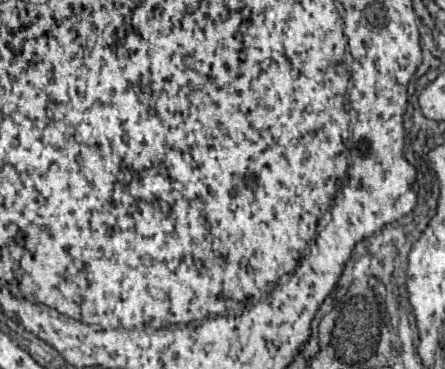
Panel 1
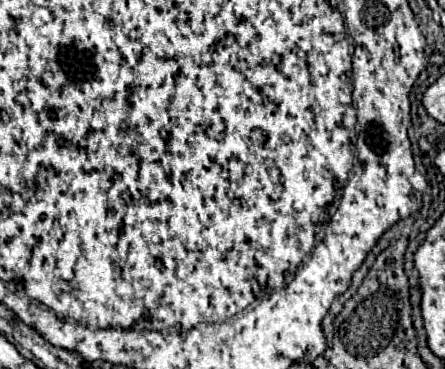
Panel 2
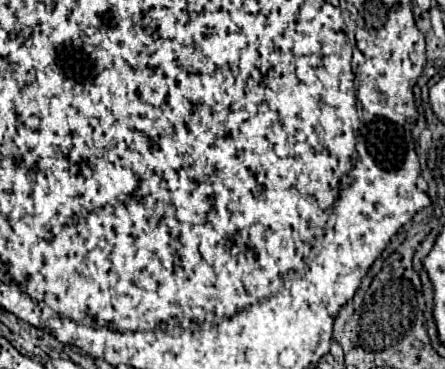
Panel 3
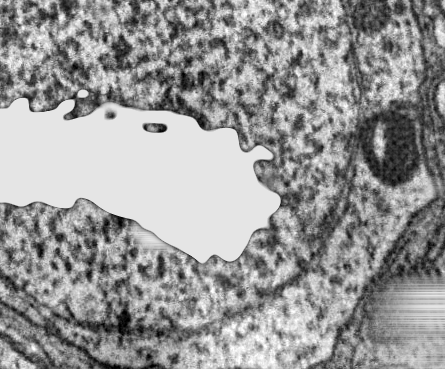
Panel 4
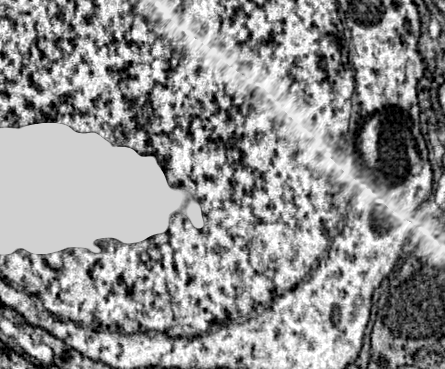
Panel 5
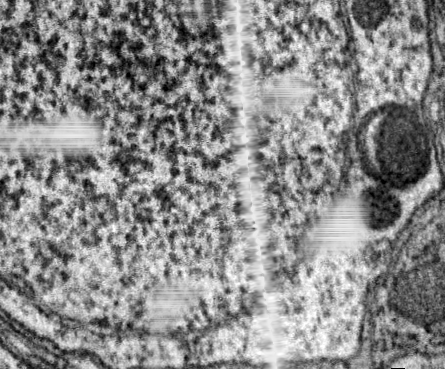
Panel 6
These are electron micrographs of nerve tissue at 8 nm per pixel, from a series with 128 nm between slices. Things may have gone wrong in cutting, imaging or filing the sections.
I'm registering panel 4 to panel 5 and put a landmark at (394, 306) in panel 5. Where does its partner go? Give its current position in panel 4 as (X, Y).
(388, 301)

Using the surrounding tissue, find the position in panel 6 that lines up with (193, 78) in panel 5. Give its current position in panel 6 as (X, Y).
(188, 80)

